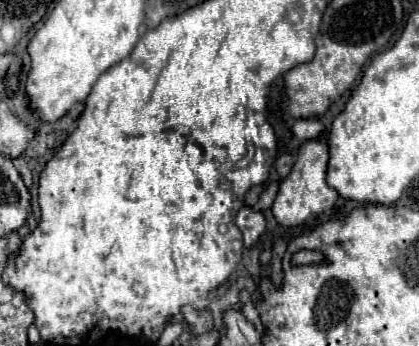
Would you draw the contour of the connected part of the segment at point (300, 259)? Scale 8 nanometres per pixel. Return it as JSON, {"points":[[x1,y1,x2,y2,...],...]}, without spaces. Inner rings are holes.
{"points":[[299,251,293,255,295,265,323,265,327,263,327,257,319,251]]}

